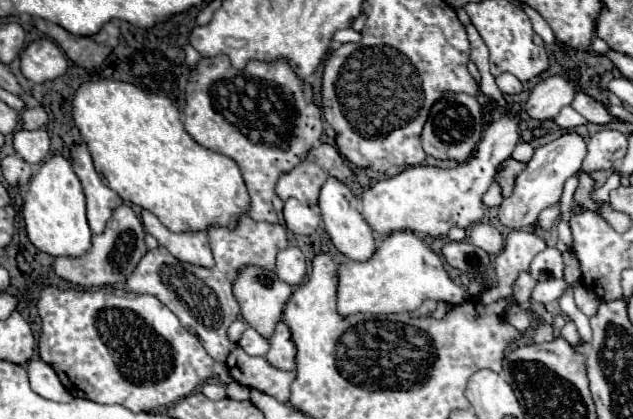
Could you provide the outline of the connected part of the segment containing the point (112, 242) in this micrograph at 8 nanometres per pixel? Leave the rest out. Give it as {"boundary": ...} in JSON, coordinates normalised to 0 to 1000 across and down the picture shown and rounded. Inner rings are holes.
{"boundary":[[[191,489],[179,504],[179,518],[169,527],[169,542],[160,561],[147,561],[144,599],[128,613],[90,613],[84,623],[84,647],[90,661],[109,671],[122,685],[163,685],[197,675],[201,661],[213,647],[213,632],[223,623],[226,604],[232,604],[229,551],[223,523],[204,489]]]}

